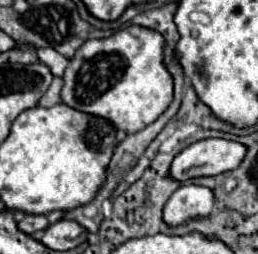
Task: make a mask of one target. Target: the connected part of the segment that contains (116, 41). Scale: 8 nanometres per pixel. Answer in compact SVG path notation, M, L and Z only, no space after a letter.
M140 25L120 29L106 39L84 41L84 45L76 51L76 55L68 63L62 89L62 101L66 105L76 107L78 111L100 115L116 123L118 129L124 129L128 133L136 133L144 129L148 123L154 123L168 109L172 99L174 99L174 81L164 65L164 37L158 31Z

